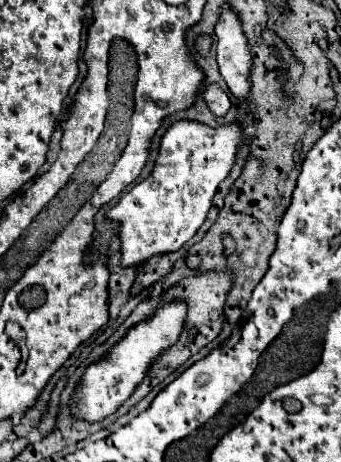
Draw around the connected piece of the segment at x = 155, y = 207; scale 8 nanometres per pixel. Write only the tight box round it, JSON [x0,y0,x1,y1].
[106,120,244,266]

